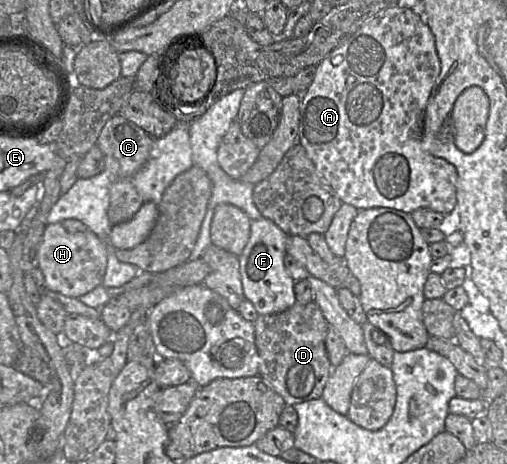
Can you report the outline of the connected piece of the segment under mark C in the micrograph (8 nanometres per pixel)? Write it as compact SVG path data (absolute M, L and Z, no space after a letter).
M120 114L110 118L100 132L96 146L104 156L104 171L110 179L107 215L112 226L129 221L143 204L131 178L148 160L153 142L145 130Z

